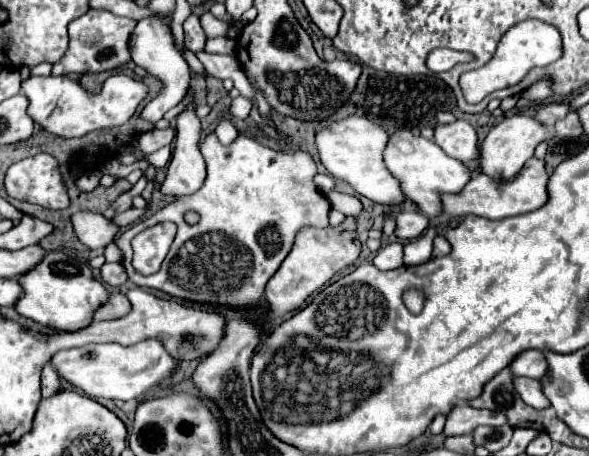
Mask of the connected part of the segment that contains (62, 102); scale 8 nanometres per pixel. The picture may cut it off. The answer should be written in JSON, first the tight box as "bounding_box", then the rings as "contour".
{"bounding_box":[21,76,103,138],"contour":[[[29,76],[21,82],[21,90],[29,100],[29,116],[58,137],[81,138],[103,126],[103,114],[95,114],[95,94],[85,92],[73,76]]]}

